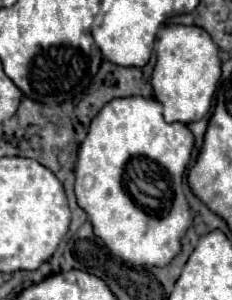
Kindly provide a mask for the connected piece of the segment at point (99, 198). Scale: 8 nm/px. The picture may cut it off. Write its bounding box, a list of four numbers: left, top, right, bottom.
[75,96,195,268]

